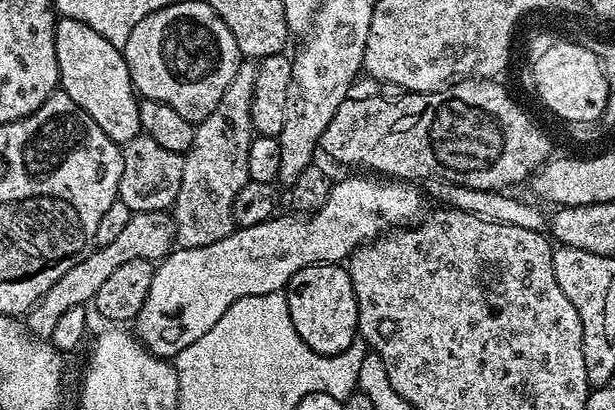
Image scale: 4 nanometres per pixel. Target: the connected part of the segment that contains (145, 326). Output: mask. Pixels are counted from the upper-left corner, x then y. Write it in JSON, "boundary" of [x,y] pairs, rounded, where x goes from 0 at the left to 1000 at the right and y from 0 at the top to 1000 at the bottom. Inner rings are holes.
{"boundary":[[[616,427],[593,429],[600,432],[564,432],[559,441],[546,439],[535,466],[535,485],[528,485],[525,502],[512,512],[511,520],[472,524],[473,529],[449,524],[441,537],[431,544],[418,544],[411,554],[398,554],[397,559],[384,554],[376,561],[372,573],[366,573],[366,583],[353,583],[353,593],[340,593],[333,602],[286,605],[283,612],[273,617],[252,649],[249,700],[242,700],[242,720],[236,729],[236,739],[229,749],[224,776],[216,793],[218,810],[223,815],[226,829],[231,832],[234,846],[252,871],[281,876],[289,861],[301,856],[301,846],[307,846],[307,837],[320,837],[320,827],[327,827],[327,817],[333,817],[333,807],[340,807],[340,798],[346,798],[346,788],[353,788],[353,778],[359,778],[359,768],[366,768],[366,759],[372,759],[372,749],[379,749],[379,739],[385,739],[392,729],[410,724],[411,720],[437,720],[439,715],[452,715],[465,707],[470,680],[476,680],[476,671],[483,671],[483,661],[489,661],[504,646],[541,646],[563,639],[584,600],[595,598],[597,590],[608,588],[613,578],[621,578],[631,561],[652,559],[683,537],[685,522],[689,517],[688,490],[691,493],[691,480],[673,449],[647,437],[624,437]]]}

